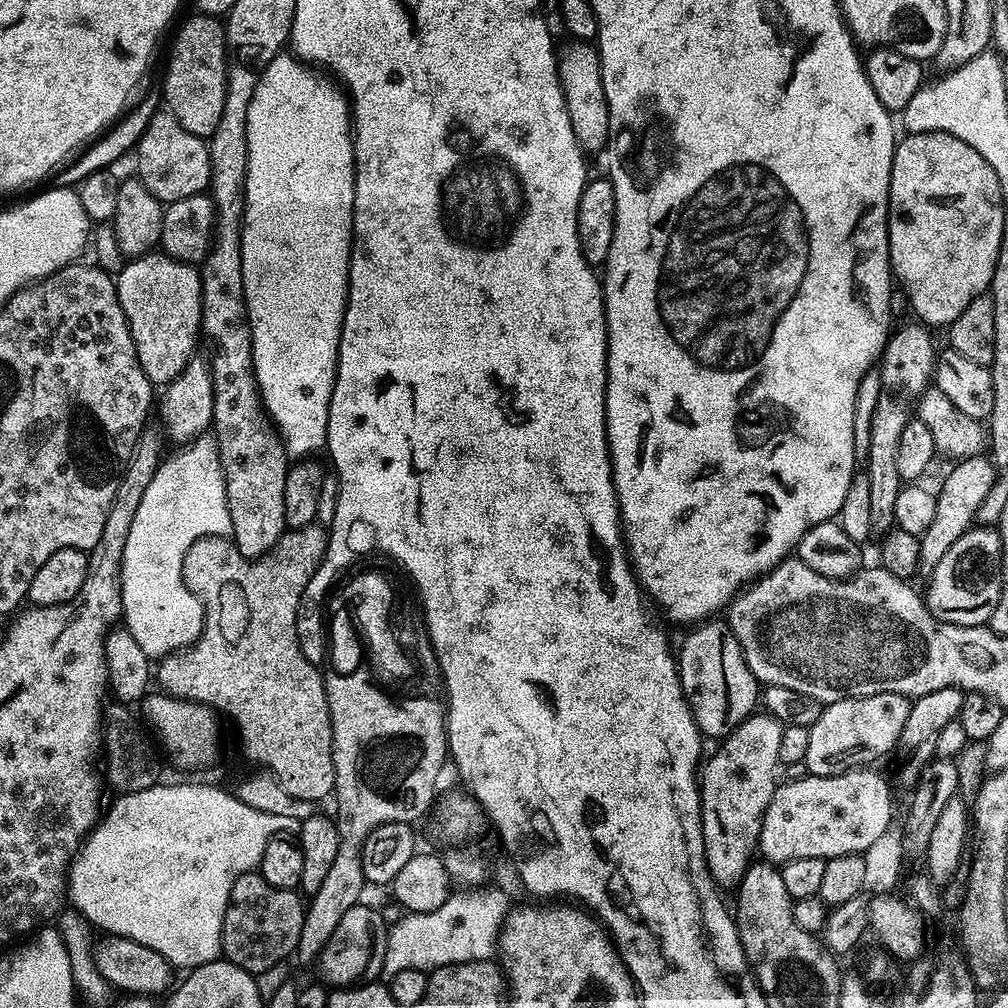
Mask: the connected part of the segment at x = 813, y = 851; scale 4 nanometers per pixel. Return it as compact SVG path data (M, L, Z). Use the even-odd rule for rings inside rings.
M872 766L852 768L833 776L801 775L801 780L781 783L764 815L760 831L759 851L763 859L779 866L794 858L822 858L832 860L836 856L863 854L882 834L893 827L892 792L888 784Z

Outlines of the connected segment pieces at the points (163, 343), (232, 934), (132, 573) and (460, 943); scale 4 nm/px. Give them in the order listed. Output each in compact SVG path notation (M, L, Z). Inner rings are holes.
M153 250L146 256L129 259L125 264L128 265L121 270L120 276L115 277L116 293L118 302L126 314L126 322L136 347L138 362L152 385L167 386L186 367L197 351L196 335L200 336L202 332L200 268L194 264L186 264L182 260L175 260L173 256L160 250Z
M256 870L242 874L234 882L226 906L220 939L223 959L253 974L278 967L296 951L304 925L305 907L299 891L274 888Z
M201 434L177 448L173 456L165 455L150 486L146 486L134 522L130 522L120 562L122 620L149 658L163 658L199 638L204 628L204 606L185 584L182 562L190 546L204 536L224 536L230 525L215 435Z
M488 888L485 892L480 890L464 890L468 892L453 891L438 910L429 912L414 912L401 915L396 925L388 928L388 941L386 942L386 958L384 959L385 981L394 978L401 970L422 970L431 973L438 968L445 968L451 964L465 964L467 960L492 960L497 955L498 945L501 943L501 933L510 916L508 896L500 888Z

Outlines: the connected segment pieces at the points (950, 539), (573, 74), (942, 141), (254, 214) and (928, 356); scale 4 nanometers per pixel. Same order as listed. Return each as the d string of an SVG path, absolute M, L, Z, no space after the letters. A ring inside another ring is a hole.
M984 454L953 463L951 467L940 492L935 493L934 522L930 522L930 526L920 537L918 568L924 574L931 574L934 566L938 566L938 561L942 559L942 554L946 554L946 550L950 550L950 546L954 546L954 542L958 542L958 538L962 538L962 534L966 534L968 529L977 523L978 510L982 502L986 502L986 494L990 494L998 479L996 465Z
M577 39L568 43L572 44L559 45L556 65L566 98L566 108L570 114L570 124L574 126L581 148L603 149L608 143L610 110L606 106L606 90L602 86L600 54L595 43Z
M910 132L897 143L890 170L890 190L888 191L888 260L892 264L893 277L898 281L899 287L900 284L904 287L904 292L908 295L913 310L916 311L917 321L928 326L952 324L954 318L958 318L958 314L962 314L962 310L966 310L966 306L974 302L974 298L985 295L991 289L1000 253L1000 243L1006 235L1004 204L1006 204L1006 198L1002 194L1002 186L998 186L998 174L994 174L990 162L986 162L986 158L982 158L982 154L974 150L974 146L966 146L962 138L954 138L954 134L945 132Z
M292 54L278 55L265 68L259 69L254 86L254 98L250 98L250 110L246 114L248 169L244 179L244 214L240 226L242 286L252 335L252 373L256 375L256 387L260 391L260 402L266 416L283 441L285 453L292 458L311 457L308 456L311 452L316 452L319 448L321 451L328 443L330 398L336 385L336 355L340 345L340 327L344 325L344 307L348 301L348 263L352 253L352 207L356 185L356 163L352 161L350 101L331 79L323 80L312 72L315 71Z
M911 323L897 332L895 329L889 335L878 364L880 389L870 422L870 450L866 461L870 486L871 531L876 534L887 532L893 527L896 519L894 502L898 502L898 494L902 487L898 474L898 438L902 438L902 430L906 430L908 423L917 415L919 402L933 383L936 371L938 347L936 348L931 334L928 333L931 331L923 323Z

